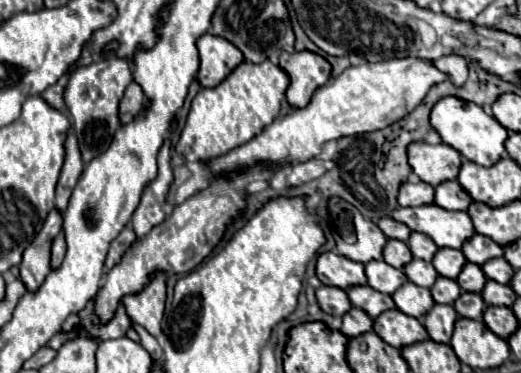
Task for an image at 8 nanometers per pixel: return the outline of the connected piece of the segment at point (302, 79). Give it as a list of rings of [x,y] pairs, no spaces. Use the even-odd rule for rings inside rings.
[[[282,52],[280,68],[290,76],[290,86],[286,90],[286,98],[292,108],[304,108],[314,90],[324,86],[330,80],[330,64],[326,58],[314,52]]]

